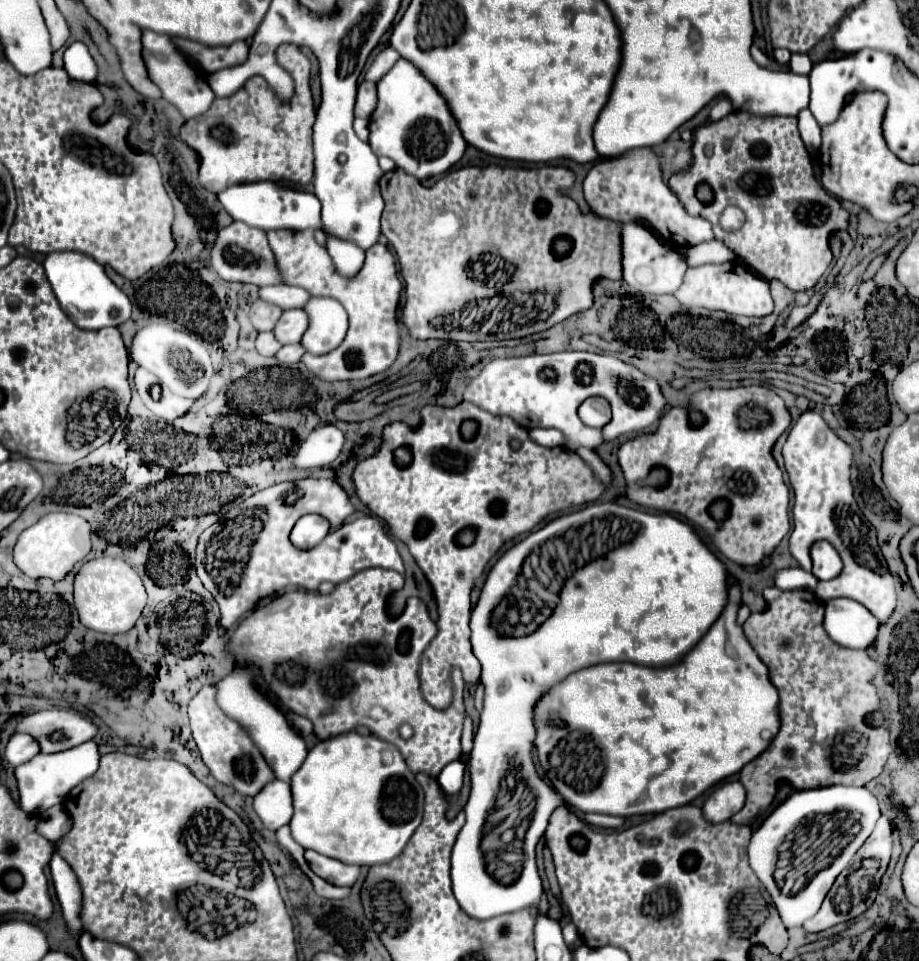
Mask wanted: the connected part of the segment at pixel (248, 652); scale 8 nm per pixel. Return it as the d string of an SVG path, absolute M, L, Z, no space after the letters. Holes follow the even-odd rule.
M368 568L352 578L340 582L330 594L322 596L318 592L290 592L278 596L268 606L256 608L248 614L232 636L232 654L238 664L256 666L262 672L268 688L280 698L282 706L290 712L308 718L314 724L314 734L320 740L344 734L356 726L366 726L374 736L394 744L408 768L418 774L438 776L438 772L462 756L460 736L464 726L464 678L458 668L452 672L454 684L454 702L446 710L432 708L420 692L418 666L420 656L426 646L438 634L436 624L428 616L428 608L420 598L408 598L404 604L398 604L398 592L404 586L404 578L394 570ZM400 724L410 724L414 736L402 740L398 734Z

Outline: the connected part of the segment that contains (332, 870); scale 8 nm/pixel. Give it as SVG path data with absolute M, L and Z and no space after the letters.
M306 850L306 860L308 860L310 868L318 876L322 876L326 882L330 882L334 886L354 886L354 882L360 876L360 868L358 866L344 864L340 860L328 858L328 856L318 854L314 850Z

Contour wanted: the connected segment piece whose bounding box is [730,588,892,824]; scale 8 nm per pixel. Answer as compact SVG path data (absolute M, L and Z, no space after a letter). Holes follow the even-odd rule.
M766 588L764 598L768 610L750 614L744 624L748 642L756 648L762 662L770 668L770 680L780 692L780 718L782 728L762 756L746 764L740 772L740 782L748 792L744 808L730 820L736 824L750 824L758 812L766 810L776 792L778 782L788 782L796 790L822 788L832 784L866 786L876 778L892 752L886 728L870 728L866 714L883 707L874 676L878 674L876 662L866 650L842 648L830 640L822 628L824 604L808 590L784 592L778 588ZM784 602L790 602L790 612L784 612ZM856 730L868 736L868 756L858 762L850 772L838 772L832 768L830 752L834 736L838 732Z

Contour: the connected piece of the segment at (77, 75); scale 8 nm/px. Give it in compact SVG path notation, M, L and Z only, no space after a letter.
M74 42L64 52L64 70L72 80L84 82L84 84L96 84L98 80L98 68L82 42Z

